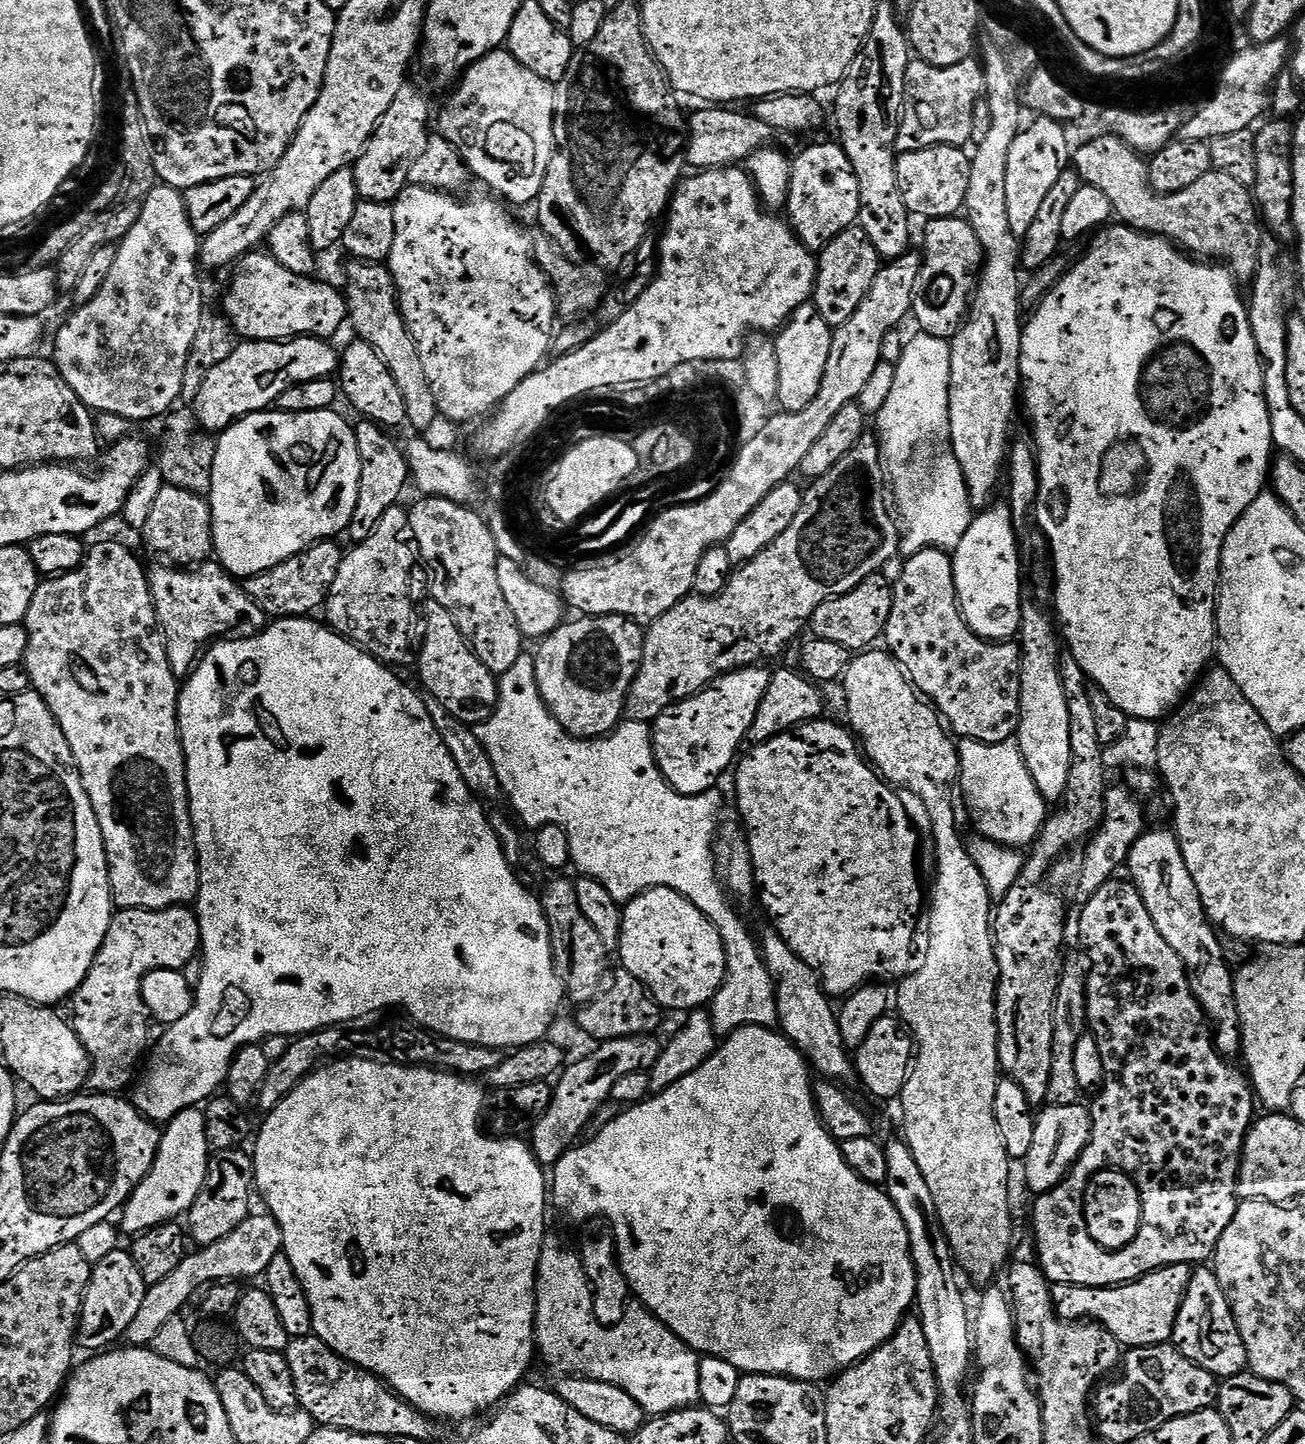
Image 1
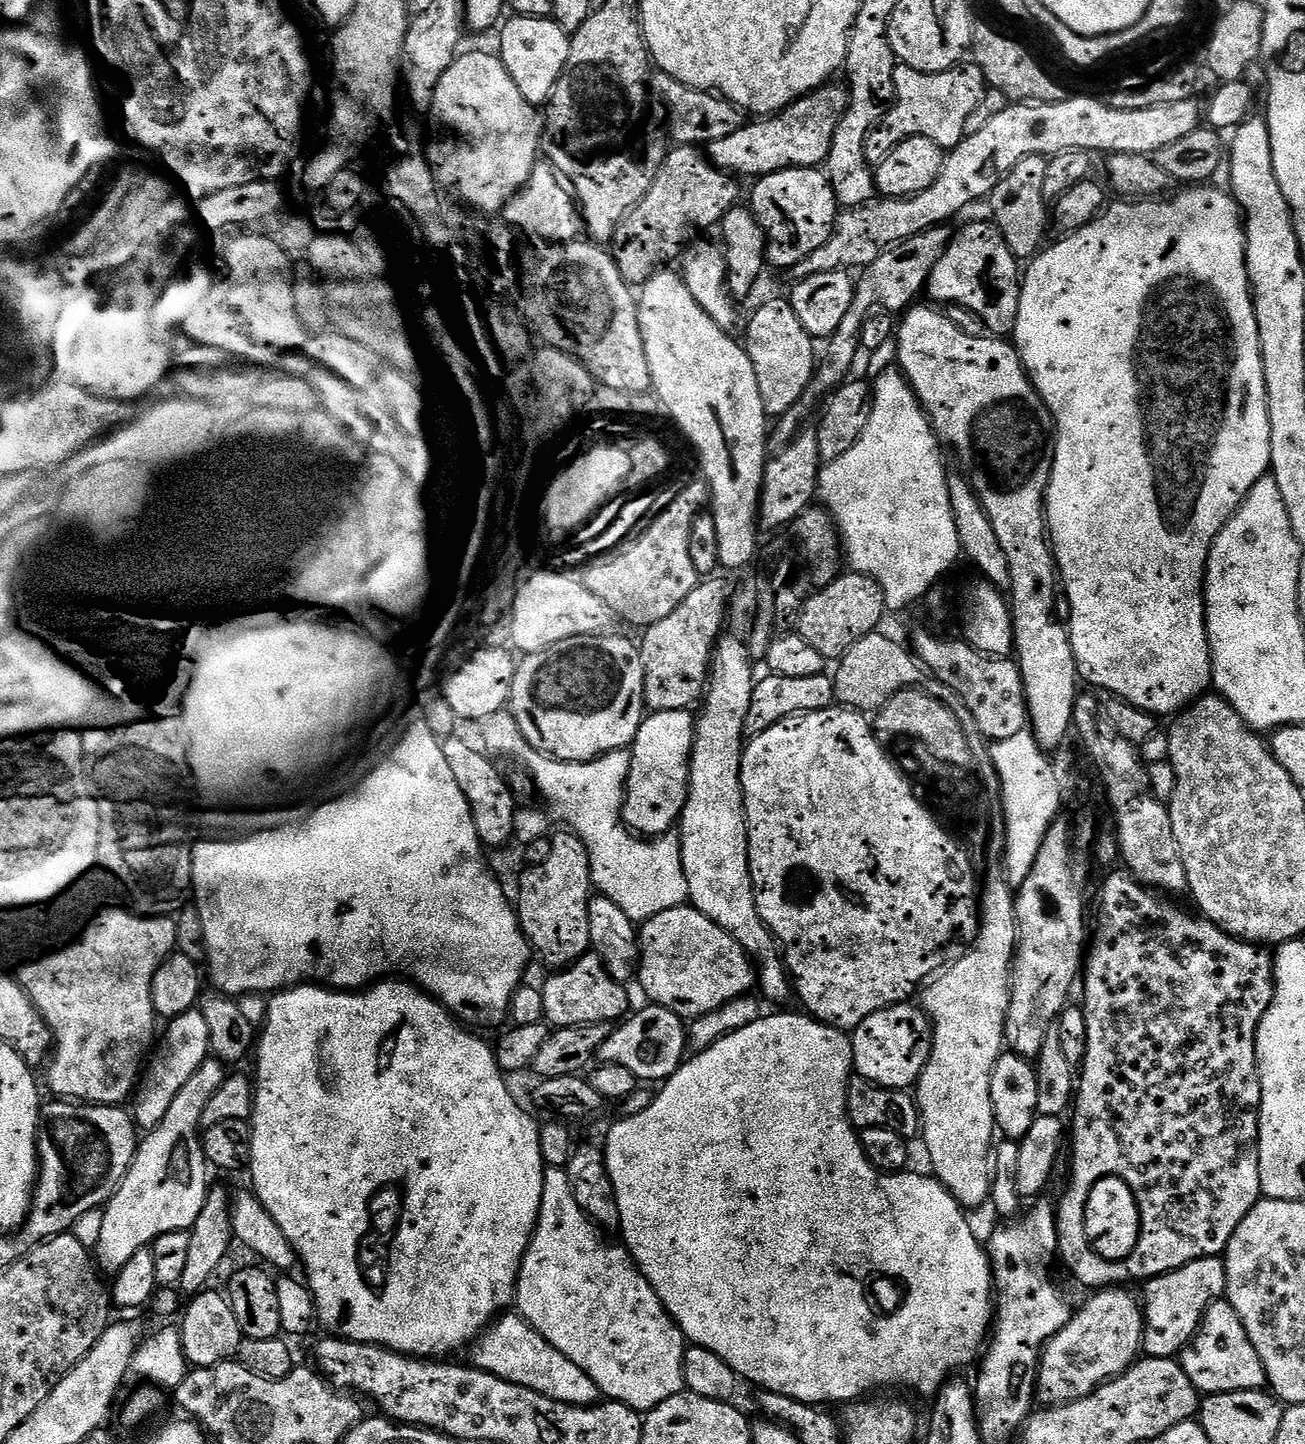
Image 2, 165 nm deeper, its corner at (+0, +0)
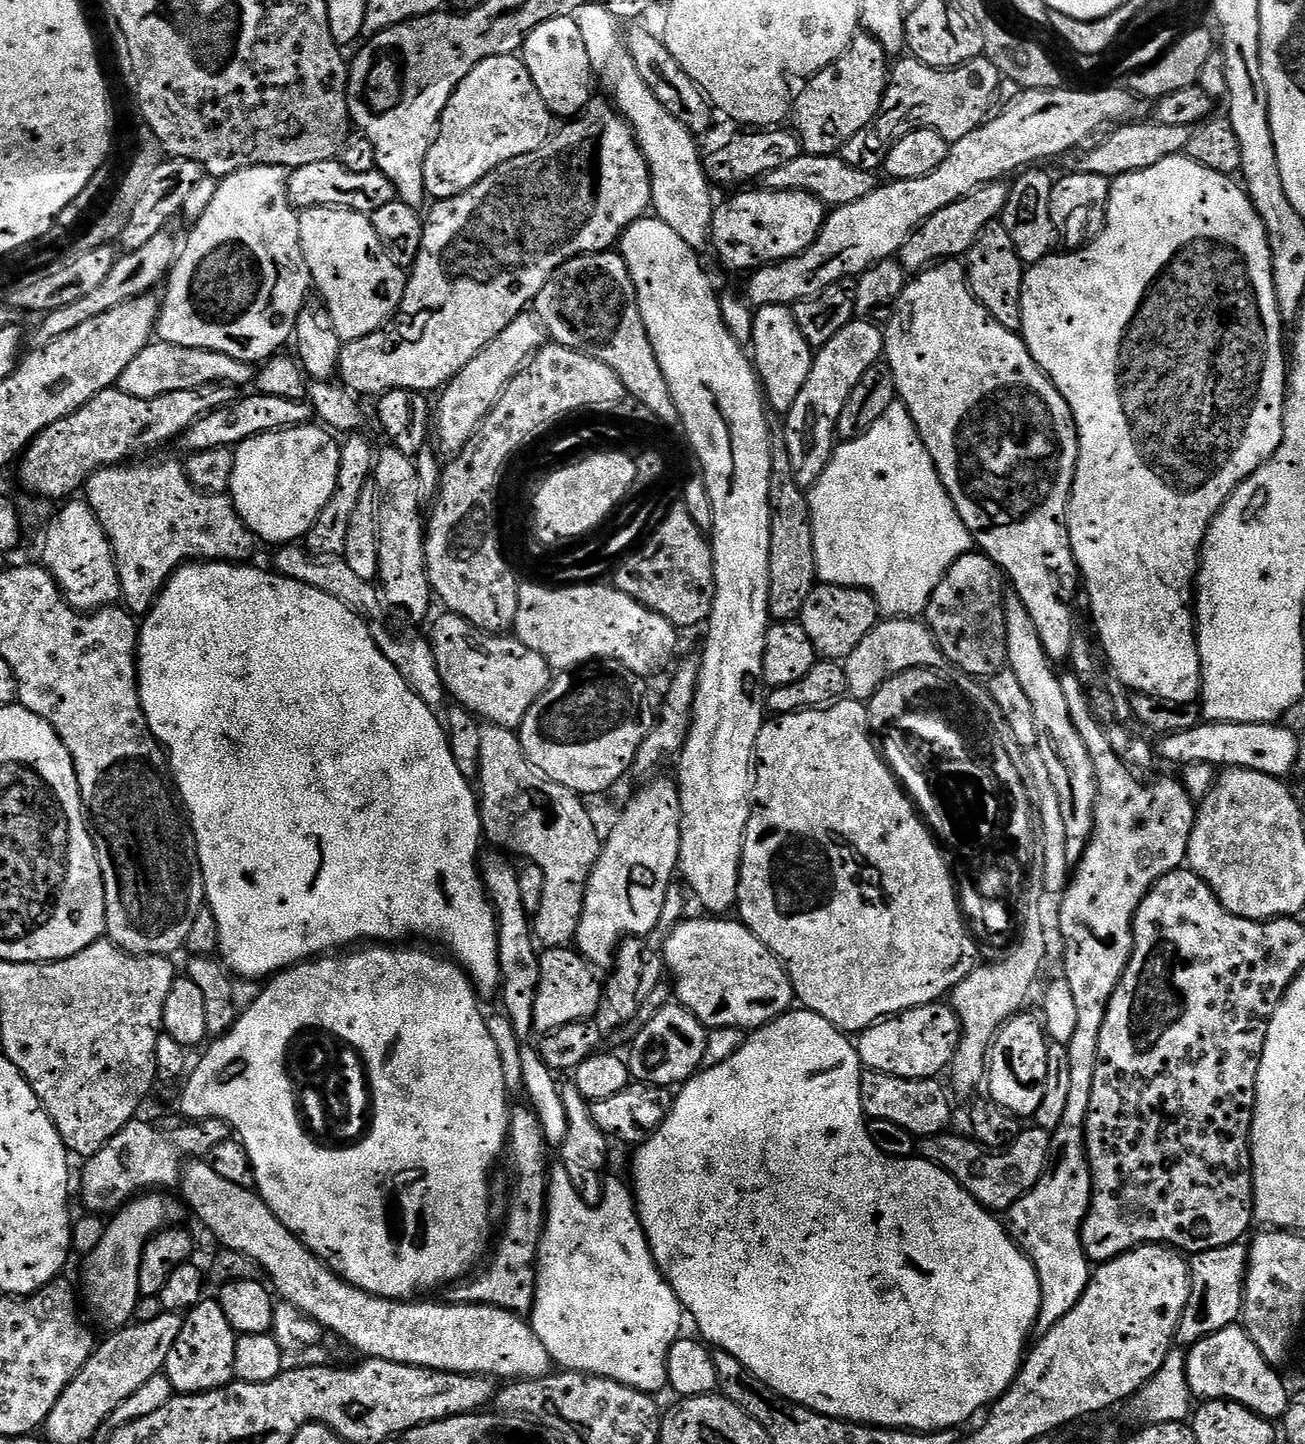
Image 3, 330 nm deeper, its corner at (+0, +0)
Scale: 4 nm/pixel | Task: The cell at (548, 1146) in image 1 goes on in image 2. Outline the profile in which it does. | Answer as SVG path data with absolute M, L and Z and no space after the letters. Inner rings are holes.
M647 1006L641 1012L633 1011L619 1025L620 1030L614 1032L607 1043L598 1050L603 1063L621 1064L636 1075L637 1081L668 1080L680 1069L686 1059L684 1047L689 1047L685 1021L678 1014L659 1006Z

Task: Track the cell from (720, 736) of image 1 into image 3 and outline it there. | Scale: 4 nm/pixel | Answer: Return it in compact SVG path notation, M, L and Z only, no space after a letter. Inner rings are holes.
M649 779L628 800L620 821L603 841L600 857L588 879L584 913L574 947L593 968L611 969L616 949L626 938L648 938L660 926L668 889L680 863L680 824L684 821L675 779Z

